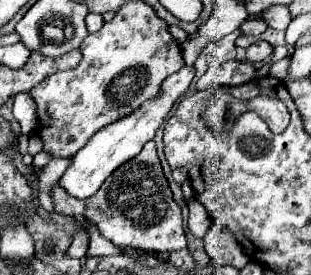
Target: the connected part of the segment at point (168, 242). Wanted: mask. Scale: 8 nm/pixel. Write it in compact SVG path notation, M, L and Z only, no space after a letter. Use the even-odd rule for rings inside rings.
M155 141L145 143L143 151L125 161L113 175L101 185L95 197L73 199L59 185L53 189L55 211L61 215L83 215L97 225L101 235L117 247L139 247L145 251L177 251L187 247L185 231L181 225L181 209L173 201L171 189L163 175Z

